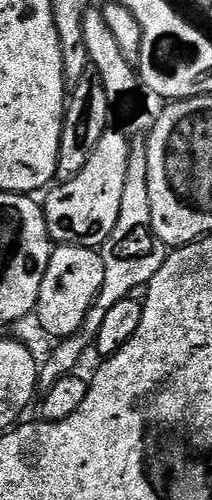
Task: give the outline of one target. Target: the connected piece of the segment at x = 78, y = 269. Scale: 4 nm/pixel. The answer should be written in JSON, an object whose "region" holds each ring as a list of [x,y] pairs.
{"region":[[[56,245],[51,252],[49,268],[45,268],[45,280],[41,280],[41,296],[35,305],[34,317],[39,318],[40,328],[52,334],[55,340],[76,334],[95,304],[101,292],[101,284],[105,284],[105,264],[98,249]]]}

